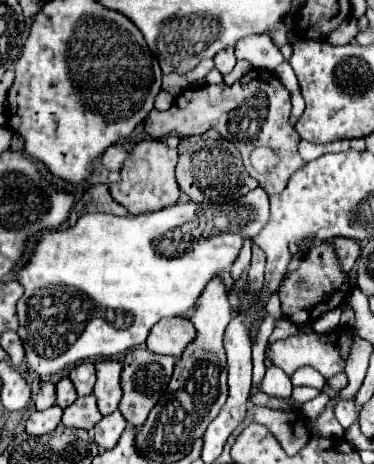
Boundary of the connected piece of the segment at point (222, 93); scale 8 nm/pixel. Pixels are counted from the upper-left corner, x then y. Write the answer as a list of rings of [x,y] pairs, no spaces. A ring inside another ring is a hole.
[[[254,68],[232,86],[220,82],[220,84],[204,84],[202,88],[182,90],[174,98],[174,104],[168,110],[160,112],[154,108],[148,114],[144,122],[144,132],[154,140],[162,140],[170,132],[176,132],[178,136],[194,136],[194,134],[204,134],[208,130],[216,130],[222,138],[238,146],[248,174],[252,174],[252,178],[256,178],[258,184],[272,196],[284,190],[288,178],[300,166],[306,164],[306,160],[302,160],[302,156],[298,154],[300,134],[290,124],[290,110],[292,110],[290,90],[280,82],[280,78],[270,70]],[[258,146],[270,146],[280,154],[280,164],[274,172],[258,174],[256,170],[252,170],[250,152]]]

